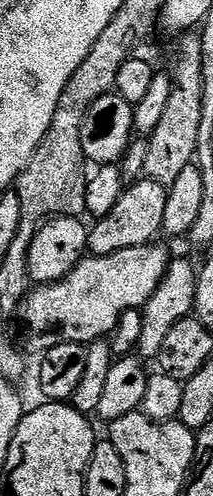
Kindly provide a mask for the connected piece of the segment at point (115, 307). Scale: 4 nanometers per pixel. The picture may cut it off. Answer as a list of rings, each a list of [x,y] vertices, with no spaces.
[[[157,245],[123,248],[123,252],[111,256],[94,254],[82,258],[63,280],[30,289],[19,307],[19,318],[35,337],[41,338],[45,348],[61,342],[88,344],[108,339],[123,312],[144,308],[169,271],[171,254]]]

